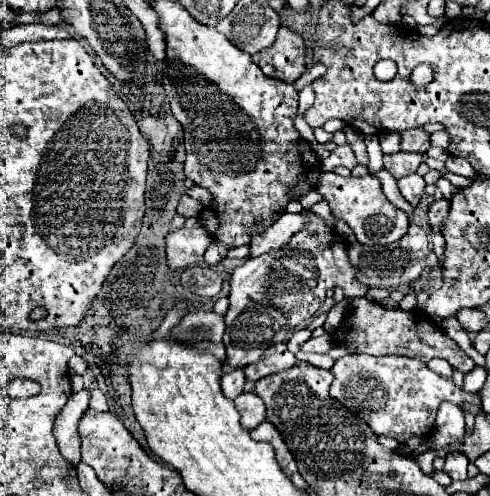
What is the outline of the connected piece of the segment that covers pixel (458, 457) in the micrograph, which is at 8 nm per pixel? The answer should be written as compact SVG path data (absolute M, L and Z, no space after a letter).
M451 451L445 457L445 467L443 471L451 477L451 479L467 479L467 465L469 459L465 455L461 455L459 451Z

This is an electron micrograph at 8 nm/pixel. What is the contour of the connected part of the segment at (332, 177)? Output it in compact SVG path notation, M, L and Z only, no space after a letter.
M321 173L317 191L329 201L333 215L343 219L353 229L353 233L361 245L375 245L377 239L381 239L381 237L385 237L385 245L389 245L389 243L399 241L409 229L407 215L387 201L379 181L373 175L339 177L335 173Z

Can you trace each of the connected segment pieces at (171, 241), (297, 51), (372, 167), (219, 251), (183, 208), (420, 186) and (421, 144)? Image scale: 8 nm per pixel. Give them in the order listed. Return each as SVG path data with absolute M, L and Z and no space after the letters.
M181 227L177 231L171 231L167 235L167 265L169 265L169 271L199 265L209 241L213 241L213 239L205 235L205 229Z
M279 27L277 41L271 47L255 53L253 61L265 75L293 83L305 73L305 43L291 29Z
M367 135L363 141L369 153L369 171L379 171L383 167L383 151L381 151L377 135Z
M213 241L211 245L209 245L209 249L207 249L207 253L205 253L205 263L207 265L217 265L221 259L225 259L227 257L227 247L225 245L221 245L219 241Z
M183 195L183 197L181 197L181 203L179 203L179 209L177 209L177 213L189 219L189 217L197 217L201 209L203 209L201 201L197 201L197 199L191 199L189 195Z
M417 173L399 179L399 191L401 191L403 199L405 199L409 205L413 205L413 207L419 205L421 197L423 197L423 189L425 189L425 181L423 181L423 177L417 175Z
M421 127L419 129L407 129L401 133L401 151L425 155L427 149L429 149L429 135Z

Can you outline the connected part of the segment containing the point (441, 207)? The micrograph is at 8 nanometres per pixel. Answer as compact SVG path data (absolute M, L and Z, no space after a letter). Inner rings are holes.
M439 199L429 207L429 223L435 229L441 229L443 219L449 215L449 201L447 199Z

